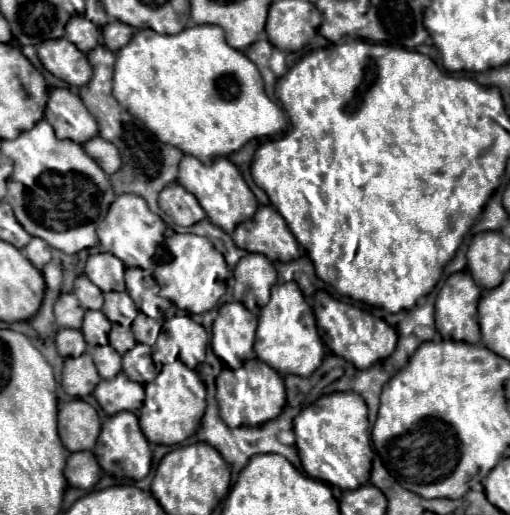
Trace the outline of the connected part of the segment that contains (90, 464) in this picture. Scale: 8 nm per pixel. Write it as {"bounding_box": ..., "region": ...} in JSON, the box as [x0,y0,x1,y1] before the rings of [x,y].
{"bounding_box":[64,452,100,488],"region":[[[74,452],[68,456],[64,476],[70,486],[74,488],[92,488],[100,480],[100,466],[92,452]]]}

